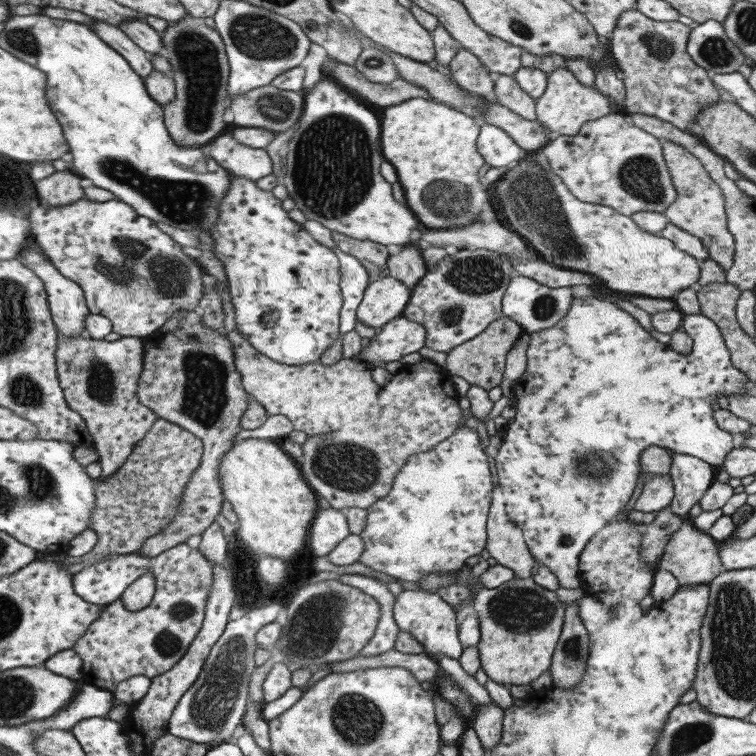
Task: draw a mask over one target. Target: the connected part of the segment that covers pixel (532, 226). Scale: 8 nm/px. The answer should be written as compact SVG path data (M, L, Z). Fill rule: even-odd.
M529 152L519 162L506 168L506 173L495 186L497 198L503 206L503 212L509 220L509 226L521 234L541 255L542 259L555 266L573 271L593 274L605 282L607 288L617 292L641 294L641 296L671 299L684 288L697 282L700 261L689 256L659 234L653 235L639 228L630 217L601 204L591 204L579 200L564 184L559 175Z

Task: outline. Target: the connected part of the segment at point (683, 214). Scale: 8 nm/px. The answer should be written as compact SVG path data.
M669 141L662 142L662 157L676 195L673 202L664 210L669 223L696 236L707 247L708 258L714 260L727 272L732 265L734 240L726 227L725 201L723 193L709 179L708 172L699 159L685 148Z

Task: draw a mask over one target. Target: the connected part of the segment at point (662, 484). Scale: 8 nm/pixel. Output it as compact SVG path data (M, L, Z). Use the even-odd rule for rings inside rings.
M646 474L644 479L645 484L633 504L633 509L655 514L670 504L674 495L672 480L668 474Z

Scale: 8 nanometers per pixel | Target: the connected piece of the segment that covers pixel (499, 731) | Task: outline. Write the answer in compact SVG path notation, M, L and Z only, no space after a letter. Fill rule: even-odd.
M491 701L489 705L479 706L475 719L470 723L478 732L484 748L495 748L504 735L505 708Z

